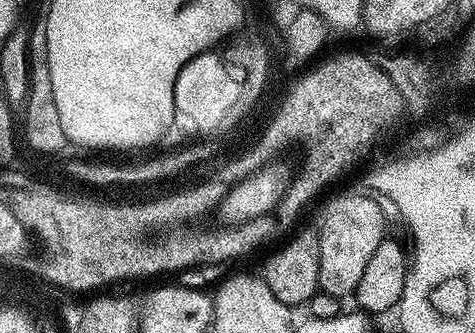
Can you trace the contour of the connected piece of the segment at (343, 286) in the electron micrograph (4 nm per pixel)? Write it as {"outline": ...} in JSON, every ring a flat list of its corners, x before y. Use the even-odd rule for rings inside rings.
{"outline":[[346,192,343,196,332,197,322,208,322,228,317,229,320,242,318,287,324,294,339,298,353,297,376,246,387,239,386,216,377,204,379,201,373,195,370,196,362,192]]}

